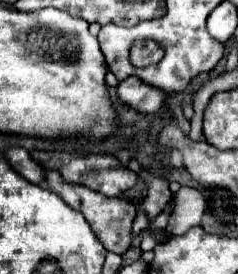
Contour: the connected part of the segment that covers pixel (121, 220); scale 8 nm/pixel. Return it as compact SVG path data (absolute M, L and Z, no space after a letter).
M45 170L45 174L49 176L49 190L53 190L55 194L59 194L73 210L79 210L85 220L89 222L91 230L97 234L97 238L101 240L101 244L105 246L105 250L115 252L115 254L125 254L131 246L131 226L135 220L135 204L131 204L125 198L107 198L103 194L97 194L85 186L77 186L77 184L67 184L61 180L61 176L55 170Z

